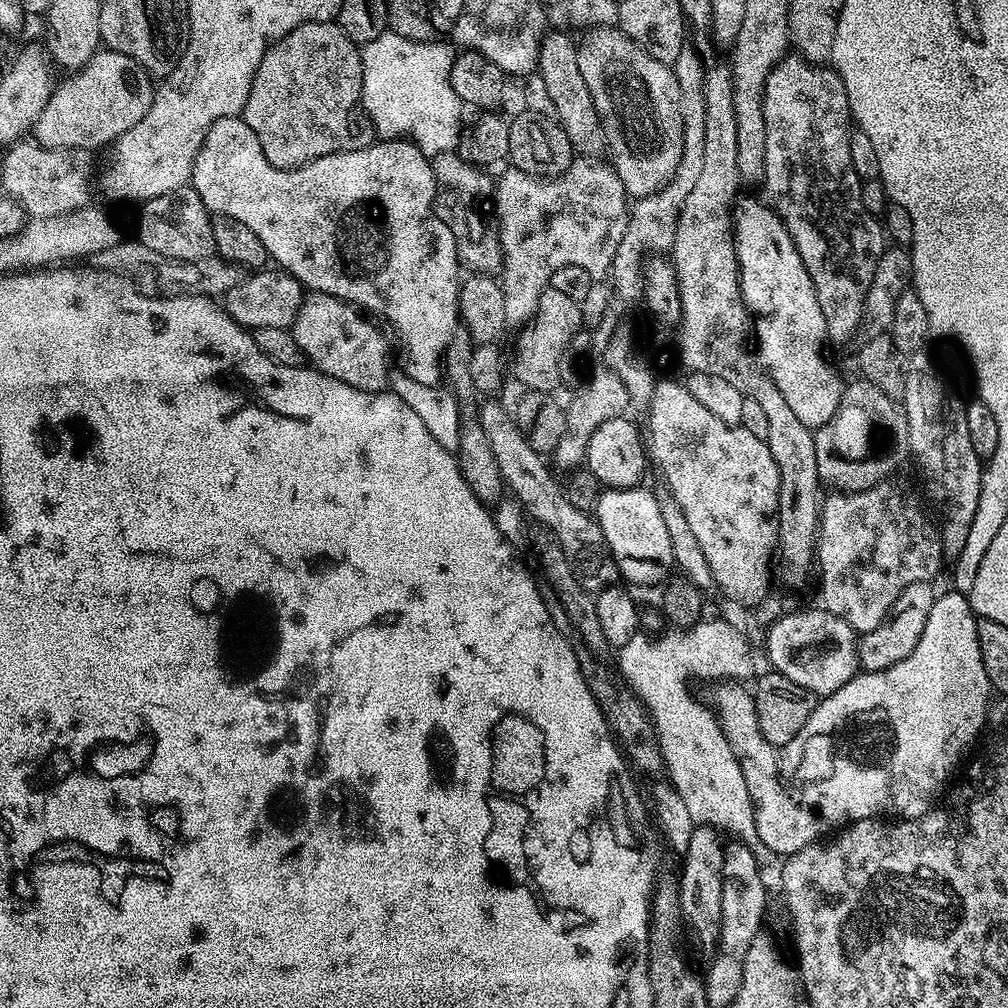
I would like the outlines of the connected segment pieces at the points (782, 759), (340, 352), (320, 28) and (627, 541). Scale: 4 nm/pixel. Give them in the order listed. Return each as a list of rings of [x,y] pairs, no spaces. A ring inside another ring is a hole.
[[[949,590],[948,593],[937,595],[934,607],[930,610],[930,618],[926,618],[926,630],[922,630],[922,638],[918,638],[918,646],[902,662],[890,666],[881,672],[861,671],[853,676],[846,686],[834,690],[817,703],[816,708],[806,718],[806,726],[798,730],[794,738],[785,744],[771,744],[762,738],[762,734],[756,725],[756,707],[752,701],[752,692],[744,689],[740,682],[716,682],[711,685],[712,702],[710,708],[715,713],[717,722],[720,723],[722,734],[725,736],[730,748],[733,750],[734,758],[742,768],[742,775],[746,780],[746,789],[749,791],[753,802],[754,822],[756,823],[758,838],[766,847],[769,853],[777,852],[780,858],[793,856],[798,850],[817,843],[821,838],[827,837],[833,830],[839,830],[852,823],[853,820],[870,820],[873,818],[903,818],[905,820],[917,820],[933,807],[932,799],[936,791],[948,780],[948,775],[961,763],[960,755],[971,746],[977,743],[976,735],[983,733],[986,728],[986,721],[990,707],[988,692],[990,685],[986,670],[982,664],[982,650],[979,649],[978,630],[976,629],[978,617],[968,603],[965,593]],[[954,720],[962,720],[968,725],[962,726],[953,724]]]
[[[309,291],[292,323],[294,342],[302,346],[305,361],[317,372],[324,372],[338,382],[346,382],[346,386],[354,386],[363,392],[383,392],[389,387],[388,344],[384,341],[383,334],[359,314],[362,315],[348,301],[339,300],[329,292]]]
[[[339,23],[303,24],[268,45],[254,74],[254,82],[250,86],[242,118],[258,137],[258,146],[262,146],[262,154],[276,168],[300,168],[311,160],[335,152],[349,152],[369,143],[374,129],[371,123],[362,119],[360,95],[363,81],[364,58],[361,49],[340,29]]]
[[[644,486],[635,488],[608,488],[601,491],[594,511],[597,522],[606,534],[612,556],[620,567],[620,575],[629,585],[663,585],[676,568],[674,550],[670,546],[670,534],[662,520],[662,513],[655,495]]]

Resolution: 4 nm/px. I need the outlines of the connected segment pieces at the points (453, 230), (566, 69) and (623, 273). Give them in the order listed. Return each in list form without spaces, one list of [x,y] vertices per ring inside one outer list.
[[[454,151],[431,157],[432,173],[436,183],[436,197],[432,208],[436,211],[436,216],[442,218],[446,226],[450,226],[450,234],[454,234],[456,257],[460,260],[461,269],[472,274],[491,276],[501,271],[504,262],[504,247],[501,243],[491,244],[488,241],[488,228],[484,225],[479,210],[476,209],[480,195],[484,191],[485,193],[489,191],[490,180],[488,184],[488,176],[484,173],[487,171],[481,170],[467,159],[464,161],[460,155],[459,151]]]
[[[545,31],[540,44],[538,74],[542,82],[546,82],[546,90],[556,107],[555,119],[559,120],[562,130],[566,130],[566,138],[570,138],[573,149],[581,157],[603,157],[608,151],[608,139],[600,125],[598,110],[594,110],[594,98],[590,98],[590,90],[578,67],[577,41],[572,41],[564,32],[552,31]]]
[[[681,47],[674,57],[674,71],[680,87],[680,109],[684,123],[684,149],[682,158],[675,176],[666,186],[662,186],[654,194],[639,197],[631,205],[628,218],[628,228],[612,260],[610,269],[611,279],[620,276],[620,283],[614,286],[618,292],[624,288],[632,288],[632,280],[642,270],[640,259],[644,252],[647,253],[654,244],[675,244],[676,227],[680,222],[680,211],[686,202],[686,194],[694,190],[694,182],[698,182],[698,174],[702,174],[702,158],[706,154],[706,102],[704,101],[704,73],[705,61],[700,61],[700,56],[692,48]]]

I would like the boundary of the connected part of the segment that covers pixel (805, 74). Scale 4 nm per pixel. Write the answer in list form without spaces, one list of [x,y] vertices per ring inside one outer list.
[[[799,54],[785,55],[766,78],[764,121],[766,154],[762,181],[768,190],[767,199],[802,254],[814,282],[814,294],[818,294],[818,306],[822,306],[822,318],[826,318],[829,341],[833,345],[844,344],[859,333],[866,294],[870,282],[874,282],[878,258],[882,258],[886,247],[886,232],[881,221],[876,221],[871,210],[864,205],[864,192],[860,189],[863,188],[862,182],[854,170],[854,162],[850,162],[854,121],[848,111],[848,94],[839,72],[832,66],[811,64]]]

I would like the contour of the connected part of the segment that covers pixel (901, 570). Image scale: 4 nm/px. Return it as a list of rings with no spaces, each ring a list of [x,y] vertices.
[[[886,479],[881,484],[870,486],[861,492],[849,492],[847,494],[828,494],[822,500],[820,510],[820,522],[818,525],[818,539],[815,545],[815,557],[820,560],[820,592],[824,595],[822,601],[823,607],[827,611],[833,612],[838,618],[842,618],[847,624],[855,630],[857,634],[872,632],[886,618],[886,614],[894,606],[894,602],[902,594],[902,590],[906,590],[906,586],[910,586],[914,582],[935,581],[935,576],[939,574],[940,567],[946,564],[943,546],[940,541],[940,533],[937,525],[932,525],[930,521],[924,517],[924,512],[920,508],[916,508],[916,500],[903,488],[900,484],[892,484],[891,479]]]

